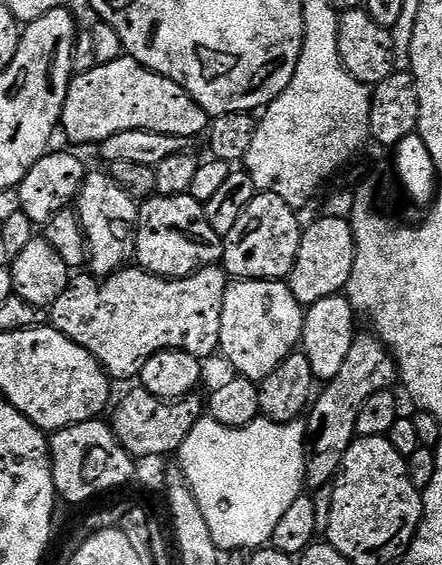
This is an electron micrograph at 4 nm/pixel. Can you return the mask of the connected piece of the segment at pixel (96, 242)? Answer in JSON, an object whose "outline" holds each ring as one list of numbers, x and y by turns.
{"outline":[[104,170,86,174,75,200,75,210,81,218,87,244,87,267,94,276,116,275,134,258,135,228,139,210,135,199,119,187]]}

